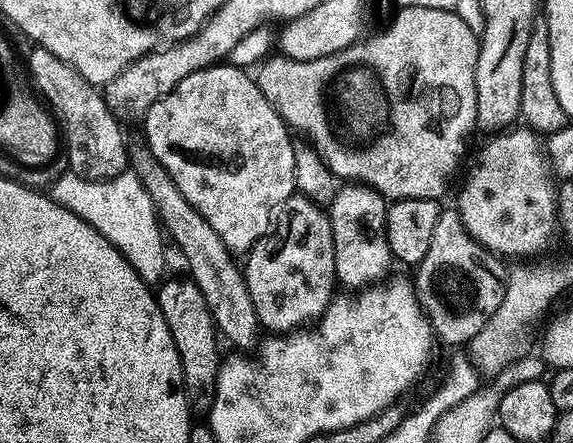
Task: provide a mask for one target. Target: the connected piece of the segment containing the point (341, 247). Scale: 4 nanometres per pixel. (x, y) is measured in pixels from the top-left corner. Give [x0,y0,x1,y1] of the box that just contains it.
[329,185,393,289]

